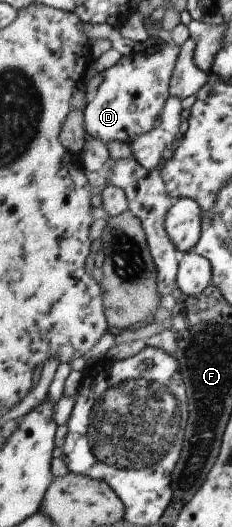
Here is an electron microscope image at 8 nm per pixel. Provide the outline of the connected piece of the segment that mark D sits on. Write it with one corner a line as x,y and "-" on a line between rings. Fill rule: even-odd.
163,44
158,51
152,54
134,53
126,57
121,57
112,67
104,69
102,73
102,84
97,90
97,94
85,108
85,125
87,137
98,139
102,143
119,140
130,146
140,135
150,133
156,126
156,120
161,118
166,101
170,99
170,77
176,69
176,61
181,53
181,47
176,45

